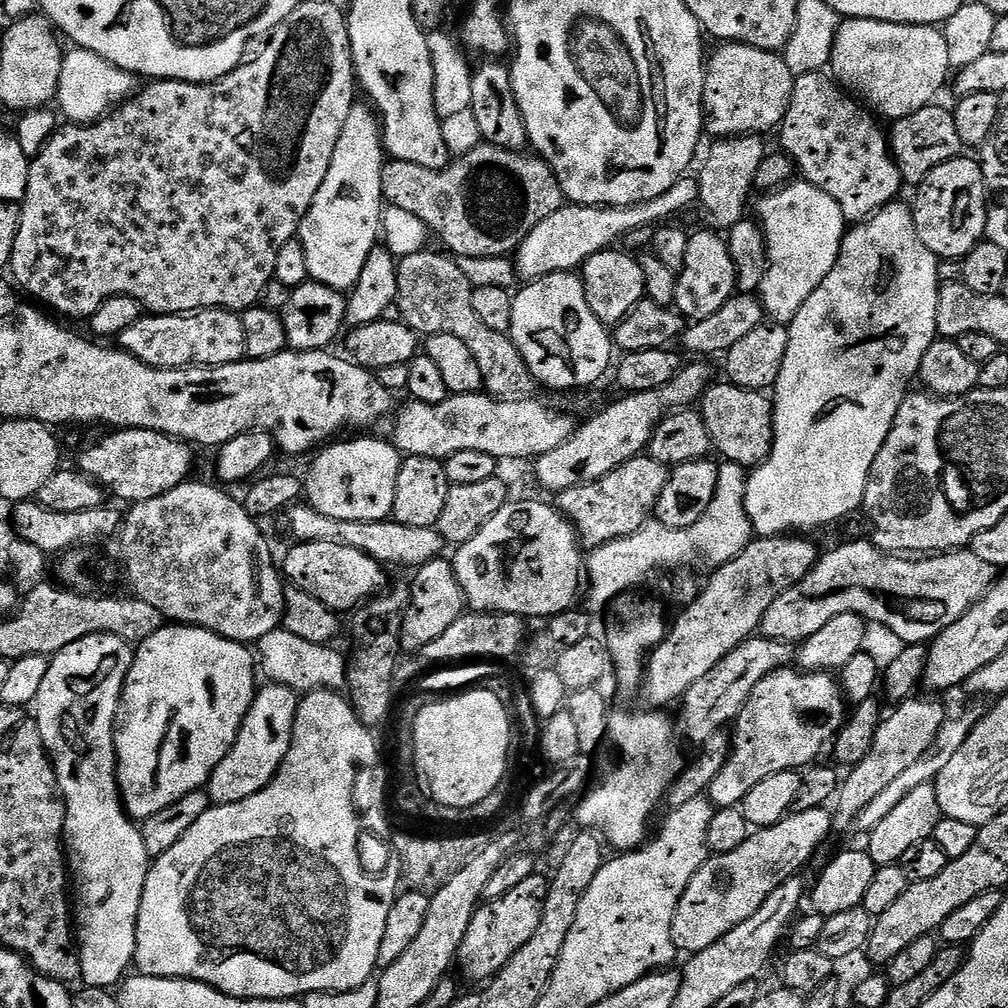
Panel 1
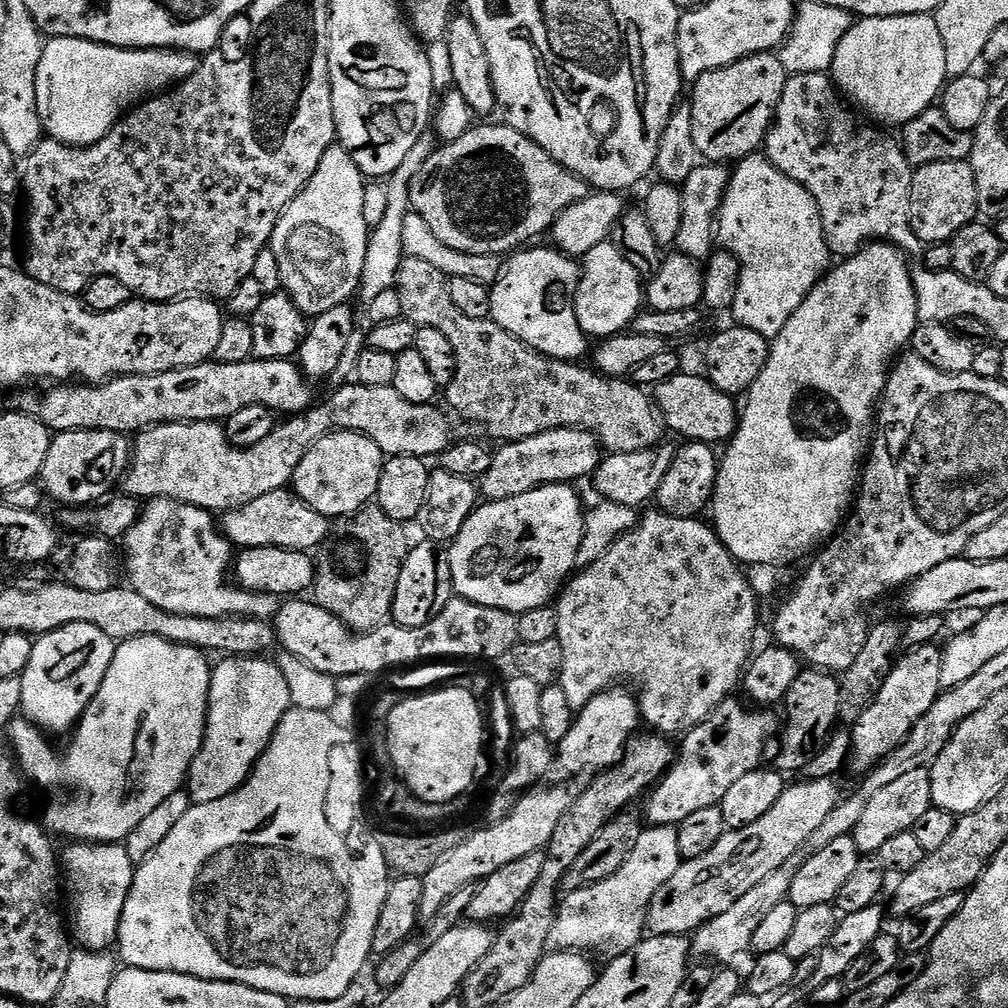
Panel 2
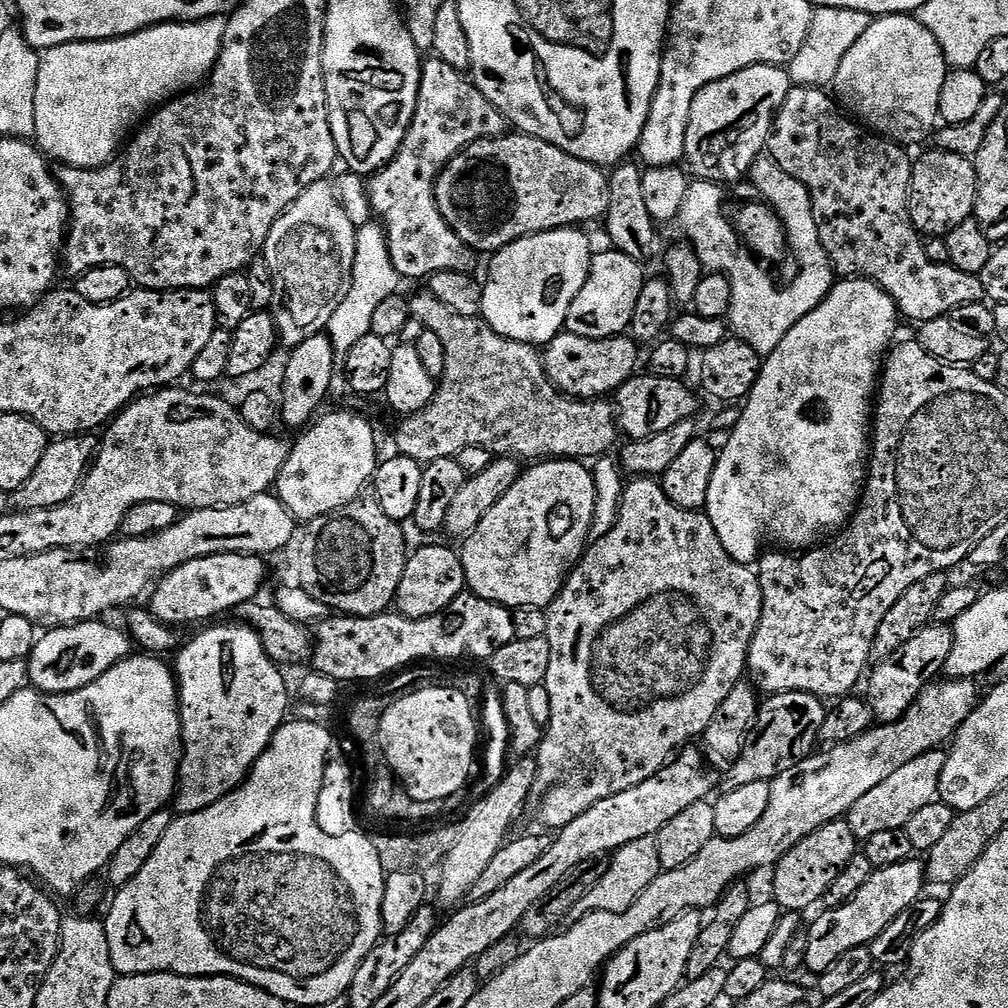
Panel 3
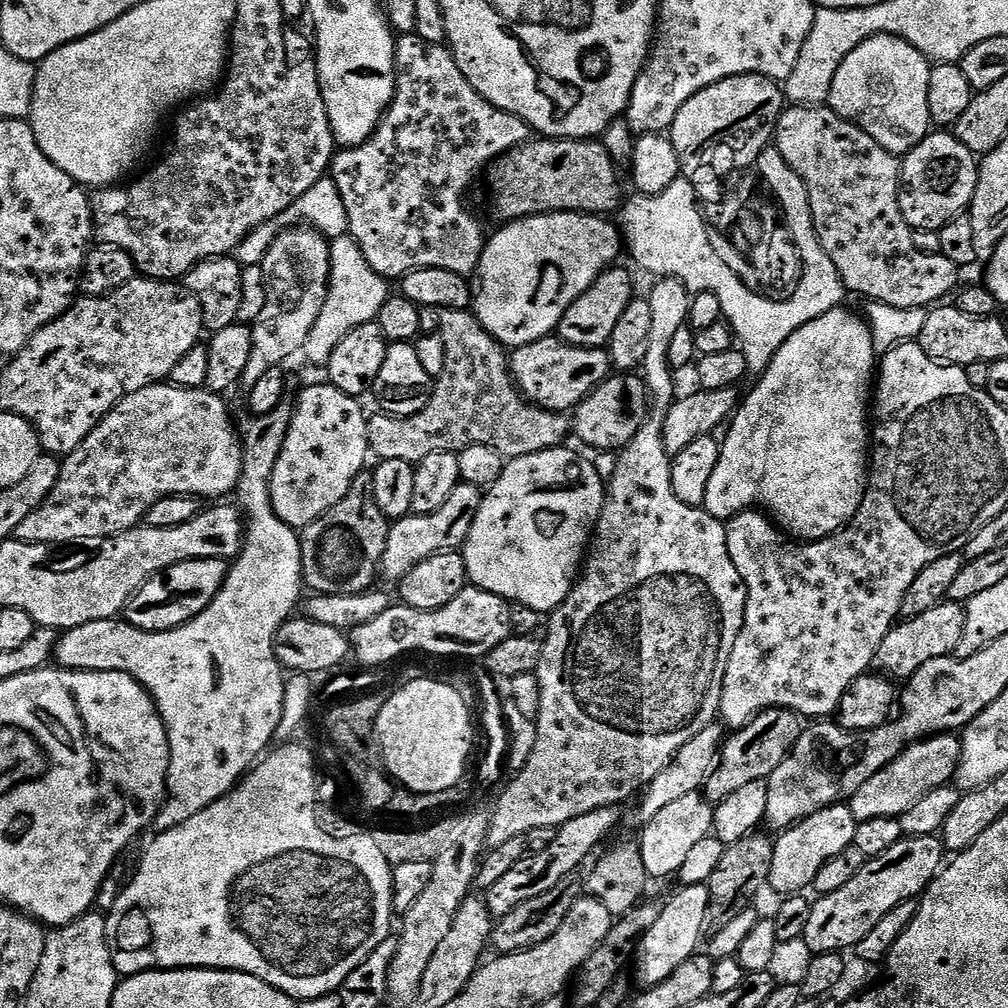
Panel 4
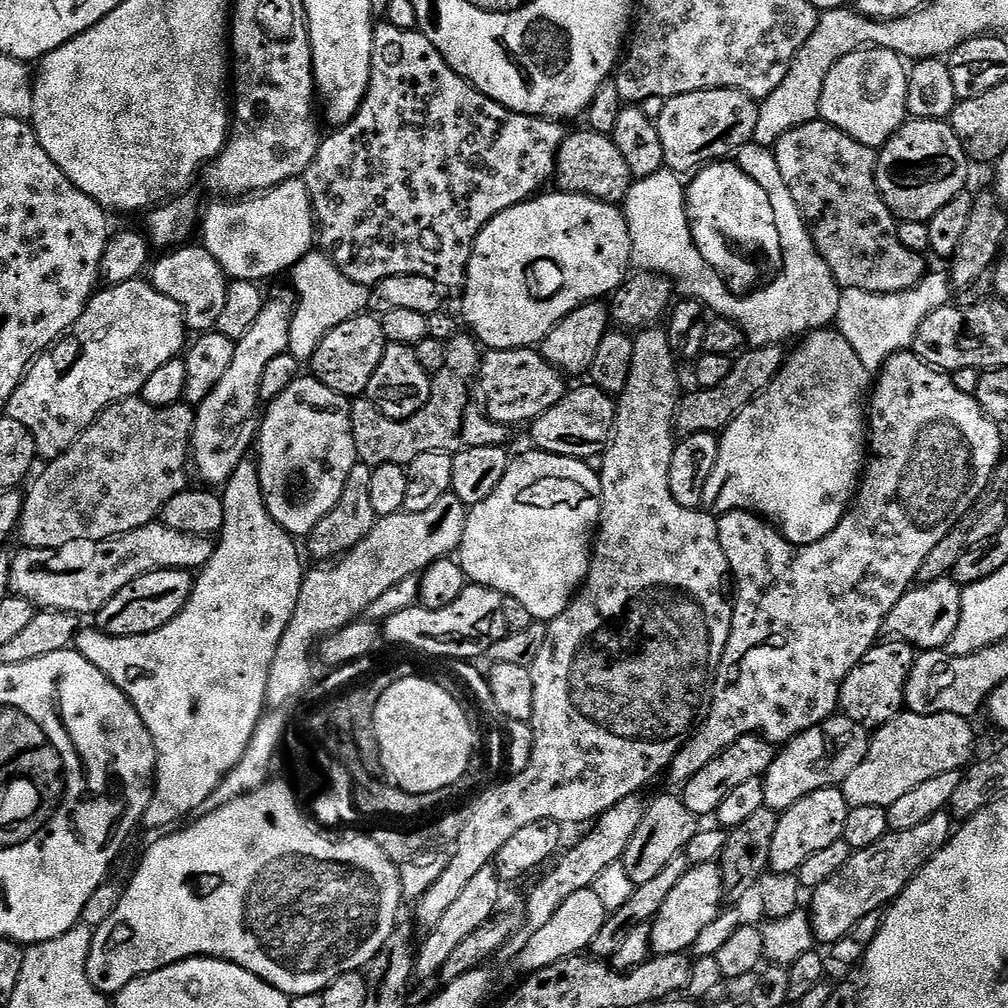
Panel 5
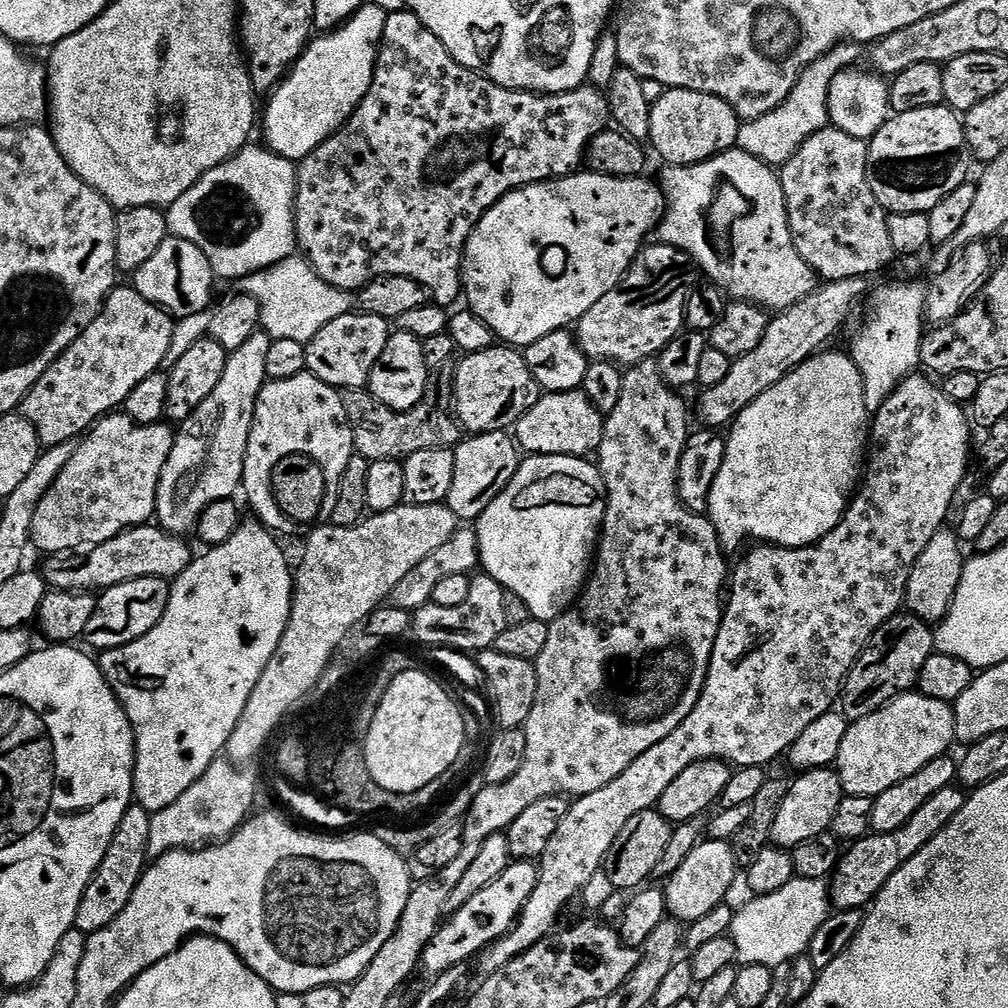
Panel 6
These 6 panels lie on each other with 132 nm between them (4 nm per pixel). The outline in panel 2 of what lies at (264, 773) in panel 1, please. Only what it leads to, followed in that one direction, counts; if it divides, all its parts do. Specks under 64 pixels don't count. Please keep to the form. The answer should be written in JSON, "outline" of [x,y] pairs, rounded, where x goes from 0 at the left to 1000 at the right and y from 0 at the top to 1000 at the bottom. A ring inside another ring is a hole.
{"outline":[[[222,653],[219,656],[210,665],[210,693],[206,700],[206,724],[202,729],[202,738],[187,765],[185,775],[188,787],[198,786],[196,794],[200,798],[216,796],[216,792],[224,792],[242,779],[258,754],[258,749],[266,743],[274,721],[290,701],[288,685],[277,658],[270,656],[269,659],[266,653]]]}

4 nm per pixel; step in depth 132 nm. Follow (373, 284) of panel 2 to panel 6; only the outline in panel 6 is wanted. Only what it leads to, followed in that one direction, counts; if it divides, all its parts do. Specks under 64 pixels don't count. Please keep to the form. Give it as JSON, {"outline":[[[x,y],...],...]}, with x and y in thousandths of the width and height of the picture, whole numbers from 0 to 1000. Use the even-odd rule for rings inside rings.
{"outline":[[[294,252],[242,276],[240,284],[241,293],[255,298],[258,305],[257,324],[271,338],[291,336],[292,339],[305,342],[312,331],[323,323],[323,319],[331,319],[331,315],[339,315],[339,312],[350,309],[351,306],[350,291],[327,284],[311,268],[305,257]]]}

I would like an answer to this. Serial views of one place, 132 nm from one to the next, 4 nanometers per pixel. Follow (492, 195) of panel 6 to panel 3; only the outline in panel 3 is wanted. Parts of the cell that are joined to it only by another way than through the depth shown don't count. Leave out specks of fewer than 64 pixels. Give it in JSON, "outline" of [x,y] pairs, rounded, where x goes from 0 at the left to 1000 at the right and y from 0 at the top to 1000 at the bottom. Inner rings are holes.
{"outline":[[[422,59],[417,64],[417,88],[413,108],[397,148],[383,166],[369,172],[363,183],[368,213],[379,223],[381,235],[385,238],[387,260],[391,260],[391,268],[402,279],[421,280],[436,270],[464,270],[467,262],[474,257],[473,251],[462,244],[462,240],[458,240],[458,236],[454,236],[454,232],[446,228],[442,216],[438,216],[438,208],[435,208],[433,199],[433,179],[438,169],[470,141],[501,134],[506,127],[498,112],[472,88],[461,72],[455,71],[441,60],[428,59]]]}

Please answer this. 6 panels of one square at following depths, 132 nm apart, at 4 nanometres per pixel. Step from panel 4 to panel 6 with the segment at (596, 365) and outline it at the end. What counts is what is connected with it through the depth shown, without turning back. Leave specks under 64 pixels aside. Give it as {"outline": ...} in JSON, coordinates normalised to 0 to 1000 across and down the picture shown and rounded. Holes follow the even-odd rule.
{"outline":[[[489,343],[477,349],[463,350],[459,356],[451,362],[450,412],[461,430],[477,433],[483,429],[507,426],[520,414],[522,407],[526,407],[536,397],[538,387],[530,377],[530,371],[526,371],[526,363],[522,363],[519,348],[507,343]]]}

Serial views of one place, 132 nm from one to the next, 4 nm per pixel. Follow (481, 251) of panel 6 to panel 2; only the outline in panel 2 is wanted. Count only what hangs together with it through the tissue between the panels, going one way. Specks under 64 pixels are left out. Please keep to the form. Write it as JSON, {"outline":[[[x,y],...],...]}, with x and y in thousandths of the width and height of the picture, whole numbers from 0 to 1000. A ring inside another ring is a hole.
{"outline":[[[532,245],[513,249],[503,255],[496,275],[486,286],[487,316],[507,333],[535,347],[539,353],[574,358],[583,341],[585,345],[584,334],[575,325],[571,311],[571,289],[575,283],[576,267],[568,255],[561,254],[551,245]]]}

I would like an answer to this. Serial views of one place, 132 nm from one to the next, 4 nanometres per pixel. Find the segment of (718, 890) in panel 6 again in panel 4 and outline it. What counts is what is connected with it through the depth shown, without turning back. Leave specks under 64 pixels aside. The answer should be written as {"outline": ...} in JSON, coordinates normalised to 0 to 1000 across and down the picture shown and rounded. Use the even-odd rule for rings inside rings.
{"outline":[[[701,877],[678,878],[673,885],[655,902],[653,915],[645,923],[641,923],[630,940],[629,972],[636,981],[653,978],[653,974],[661,974],[681,950],[691,947],[690,940],[696,934],[698,924],[696,915],[699,915],[700,899],[703,898],[704,887]]]}

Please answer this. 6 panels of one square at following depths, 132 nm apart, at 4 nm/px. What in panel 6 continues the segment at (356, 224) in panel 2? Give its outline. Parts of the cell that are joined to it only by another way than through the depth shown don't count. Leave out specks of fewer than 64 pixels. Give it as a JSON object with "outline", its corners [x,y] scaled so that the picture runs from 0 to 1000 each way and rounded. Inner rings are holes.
{"outline":[[[255,327],[242,343],[227,349],[224,367],[220,367],[220,379],[212,383],[212,391],[188,411],[187,417],[178,422],[175,438],[169,446],[169,454],[163,463],[163,469],[155,491],[154,519],[173,532],[182,533],[183,528],[189,529],[198,517],[198,512],[212,498],[231,495],[242,475],[242,455],[244,442],[248,435],[248,427],[254,410],[254,400],[266,377],[264,355],[268,349],[271,336],[261,327]]]}

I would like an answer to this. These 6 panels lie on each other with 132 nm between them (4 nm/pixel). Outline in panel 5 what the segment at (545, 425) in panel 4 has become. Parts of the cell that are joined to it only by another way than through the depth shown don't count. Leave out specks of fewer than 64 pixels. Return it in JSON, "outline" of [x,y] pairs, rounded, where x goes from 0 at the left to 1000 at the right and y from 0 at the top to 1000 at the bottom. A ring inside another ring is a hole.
{"outline":[[[453,331],[443,338],[442,363],[429,373],[429,386],[427,395],[415,411],[411,411],[402,417],[392,417],[379,407],[373,404],[368,397],[364,395],[353,395],[348,398],[349,410],[347,419],[349,420],[349,430],[351,431],[351,442],[356,459],[364,460],[369,464],[374,464],[380,460],[399,460],[404,461],[415,454],[415,450],[423,450],[427,446],[436,448],[454,449],[463,444],[473,444],[474,442],[490,442],[491,444],[503,441],[505,426],[499,421],[491,421],[489,417],[482,412],[479,404],[475,400],[468,401],[468,389],[464,384],[469,384],[476,368],[476,358],[478,356],[478,345],[467,332]]]}

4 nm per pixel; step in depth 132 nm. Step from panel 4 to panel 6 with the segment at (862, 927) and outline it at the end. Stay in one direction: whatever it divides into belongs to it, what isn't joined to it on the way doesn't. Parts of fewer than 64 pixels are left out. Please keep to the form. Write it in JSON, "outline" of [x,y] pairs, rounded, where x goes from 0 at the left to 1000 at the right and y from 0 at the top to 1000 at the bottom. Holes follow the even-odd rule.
{"outline":[[[945,780],[931,784],[931,788],[920,794],[911,804],[911,808],[907,808],[907,812],[899,815],[899,819],[886,825],[862,827],[848,834],[842,840],[845,842],[842,845],[840,842],[834,848],[833,854],[829,856],[829,863],[823,870],[821,885],[824,889],[824,900],[834,905],[848,901],[860,902],[869,888],[877,882],[879,875],[883,875],[885,868],[896,857],[903,855],[903,851],[907,851],[907,847],[911,847],[915,839],[919,839],[919,835],[935,827],[935,823],[938,823],[938,819],[946,815],[946,808],[954,804],[957,793],[958,786],[955,781]]]}

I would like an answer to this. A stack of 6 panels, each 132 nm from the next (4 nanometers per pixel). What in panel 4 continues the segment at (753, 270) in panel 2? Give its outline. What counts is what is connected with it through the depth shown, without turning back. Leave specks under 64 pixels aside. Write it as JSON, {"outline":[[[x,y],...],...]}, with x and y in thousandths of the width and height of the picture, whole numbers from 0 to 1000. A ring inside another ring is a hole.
{"outline":[[[769,145],[756,149],[749,166],[752,174],[766,179],[766,187],[771,192],[770,199],[776,204],[783,219],[798,222],[798,226],[787,225],[786,233],[794,239],[798,259],[801,261],[801,271],[797,283],[790,290],[789,297],[782,302],[761,302],[750,294],[740,293],[734,282],[725,271],[712,266],[710,254],[706,252],[704,236],[699,231],[699,223],[694,217],[696,206],[690,203],[692,191],[690,187],[678,177],[674,177],[661,186],[655,192],[648,194],[628,193],[628,198],[618,203],[621,231],[621,246],[627,249],[631,262],[639,270],[644,270],[647,276],[662,276],[672,278],[683,285],[684,291],[703,290],[712,296],[716,304],[716,314],[726,324],[726,332],[732,342],[732,348],[740,355],[743,370],[759,369],[776,339],[788,331],[800,319],[808,319],[808,315],[815,315],[823,308],[834,305],[838,301],[839,287],[827,260],[815,248],[815,240],[803,220],[804,192],[800,192],[800,181],[784,169],[780,157]],[[754,167],[754,168],[753,168]],[[623,202],[623,203],[622,203]],[[623,229],[623,230],[622,230]]]}

